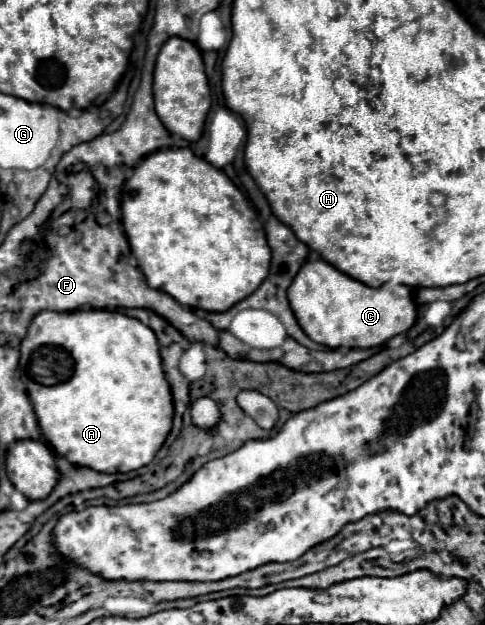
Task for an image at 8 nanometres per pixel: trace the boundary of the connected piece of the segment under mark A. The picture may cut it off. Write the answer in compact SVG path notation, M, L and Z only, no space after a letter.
M75 310L75 312L39 312L31 326L27 336L21 342L21 360L19 360L19 378L23 386L27 388L27 394L33 402L39 428L43 436L49 440L49 444L55 448L59 456L65 456L75 466L87 466L91 470L115 474L115 472L131 472L141 466L147 466L159 448L163 446L172 428L173 420L173 396L169 382L165 380L161 362L159 362L159 342L155 342L155 334L151 334L151 328L141 324L137 318L129 318L121 312L109 312L109 310Z

